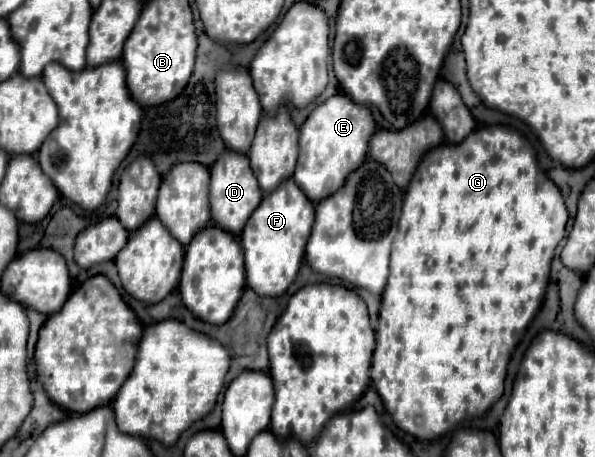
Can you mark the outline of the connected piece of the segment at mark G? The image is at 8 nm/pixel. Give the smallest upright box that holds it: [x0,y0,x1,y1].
[370,126,568,440]

